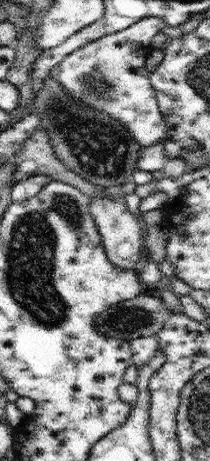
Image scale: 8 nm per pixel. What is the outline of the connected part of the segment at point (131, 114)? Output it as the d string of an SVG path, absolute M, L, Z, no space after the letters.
M157 17L141 19L123 31L111 33L73 50L51 70L51 77L57 79L75 101L109 113L113 119L121 121L130 137L142 149L155 145L157 141L164 142L170 133L159 109L149 70L145 68L148 55L154 50L151 39L166 25L163 19Z

